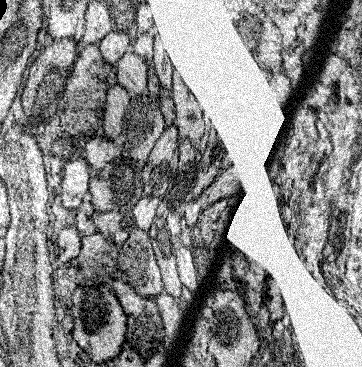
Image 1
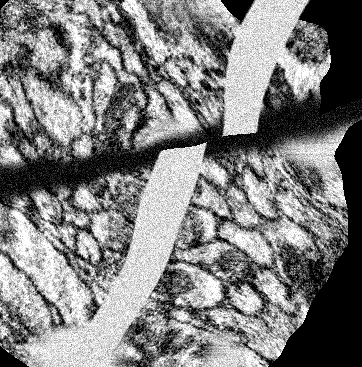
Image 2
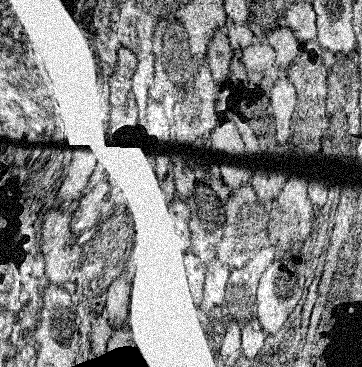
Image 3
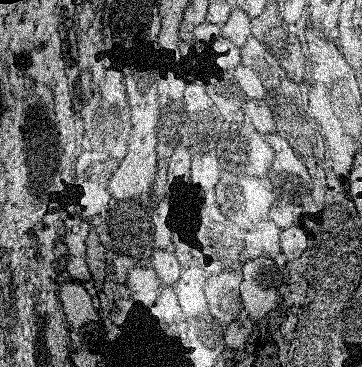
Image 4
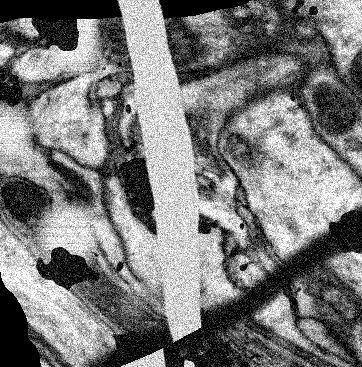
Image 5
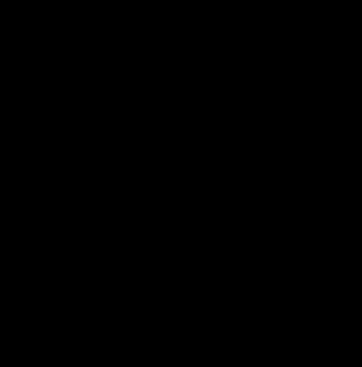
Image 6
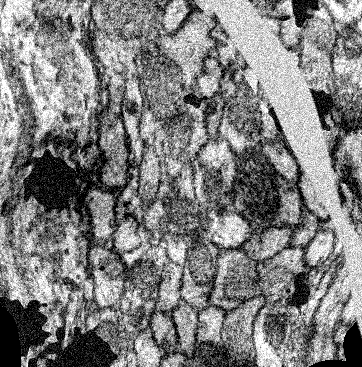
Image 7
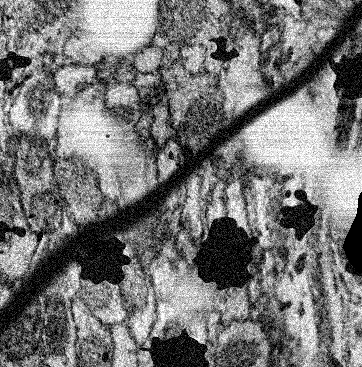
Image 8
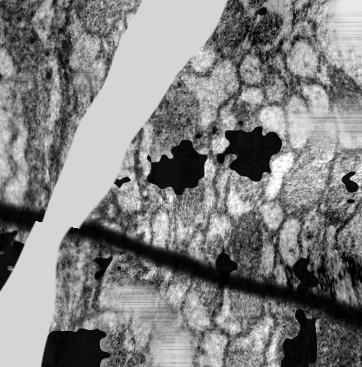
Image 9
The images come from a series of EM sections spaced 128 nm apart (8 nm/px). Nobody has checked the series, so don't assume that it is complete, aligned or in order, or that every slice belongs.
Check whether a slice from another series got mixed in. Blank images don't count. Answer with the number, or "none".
5

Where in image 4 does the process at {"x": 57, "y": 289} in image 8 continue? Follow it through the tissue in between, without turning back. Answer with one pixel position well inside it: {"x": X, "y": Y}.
{"x": 261, "y": 244}

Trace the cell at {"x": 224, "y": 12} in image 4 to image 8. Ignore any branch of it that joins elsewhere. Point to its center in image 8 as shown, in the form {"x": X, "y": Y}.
{"x": 147, "y": 62}

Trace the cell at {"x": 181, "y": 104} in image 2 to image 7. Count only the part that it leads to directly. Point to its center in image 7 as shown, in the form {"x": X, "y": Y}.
{"x": 101, "y": 201}

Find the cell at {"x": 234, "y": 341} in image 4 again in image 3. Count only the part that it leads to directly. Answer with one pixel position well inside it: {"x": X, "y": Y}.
{"x": 253, "y": 338}

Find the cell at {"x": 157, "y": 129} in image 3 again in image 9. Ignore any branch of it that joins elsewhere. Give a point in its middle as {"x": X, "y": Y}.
{"x": 161, "y": 221}

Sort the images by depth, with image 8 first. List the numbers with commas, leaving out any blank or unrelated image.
8, 9, 7, 3, 1, 2, 4

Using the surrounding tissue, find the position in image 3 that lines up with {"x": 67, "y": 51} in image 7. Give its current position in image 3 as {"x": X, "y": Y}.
{"x": 34, "y": 63}

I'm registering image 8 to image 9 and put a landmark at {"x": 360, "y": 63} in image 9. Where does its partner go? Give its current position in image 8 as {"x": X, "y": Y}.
{"x": 20, "y": 33}

